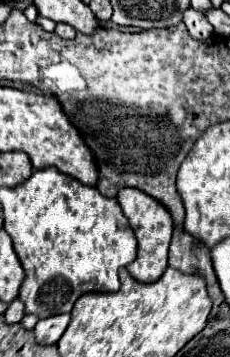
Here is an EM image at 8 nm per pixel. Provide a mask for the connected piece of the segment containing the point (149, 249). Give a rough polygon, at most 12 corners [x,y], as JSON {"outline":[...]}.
{"outline":[[138,188],[116,196],[138,238],[128,272],[156,282],[168,266],[172,216]]}

